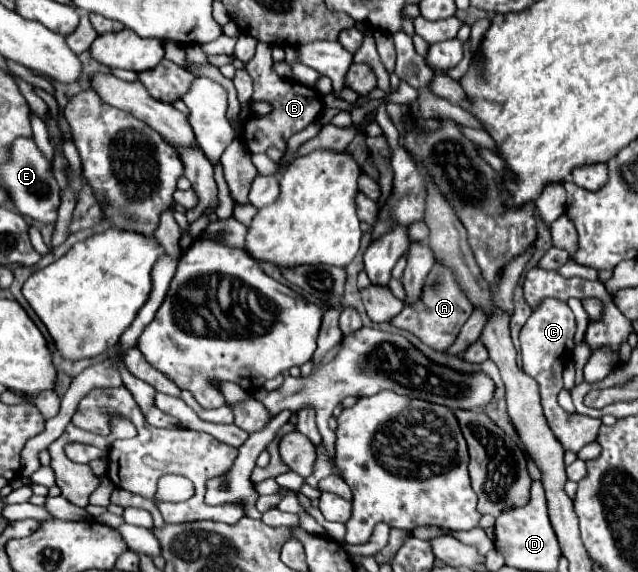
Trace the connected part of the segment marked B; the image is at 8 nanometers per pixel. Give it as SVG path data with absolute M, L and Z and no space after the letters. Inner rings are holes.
M258 43L256 47L256 55L252 57L252 61L246 63L246 69L250 73L250 77L254 79L254 101L266 101L272 105L272 113L268 115L250 115L244 123L242 123L242 139L248 147L250 153L266 153L266 149L276 147L280 151L286 149L286 141L290 139L290 135L306 129L310 123L314 123L318 119L318 113L322 111L322 97L318 97L316 89L310 89L302 83L294 83L294 81L286 81L282 77L278 77L272 69L272 55L270 55L270 45L266 43Z

